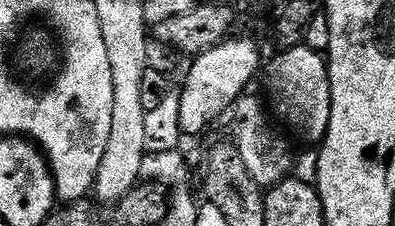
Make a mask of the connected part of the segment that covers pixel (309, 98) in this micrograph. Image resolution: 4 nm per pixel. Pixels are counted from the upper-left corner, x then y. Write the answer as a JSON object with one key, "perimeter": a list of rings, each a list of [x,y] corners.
{"perimeter":[[[300,44],[293,49],[277,52],[268,65],[268,101],[275,120],[285,125],[300,141],[313,147],[323,142],[330,127],[330,75],[325,54],[316,53],[307,45]]]}

